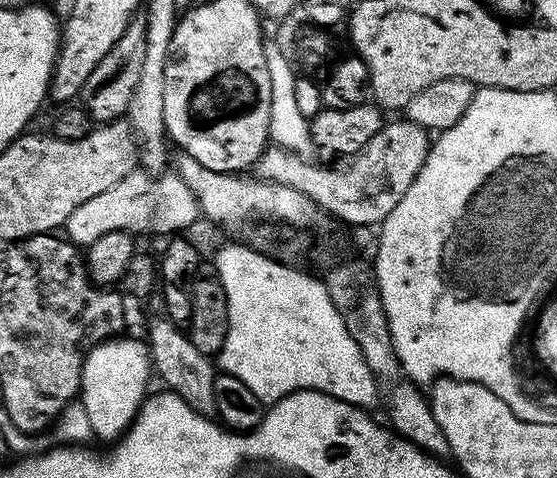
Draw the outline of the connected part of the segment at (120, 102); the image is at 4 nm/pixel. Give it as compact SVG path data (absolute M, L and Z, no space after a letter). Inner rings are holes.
M135 18L129 26L120 34L120 42L104 54L100 66L88 74L88 82L84 82L80 93L81 107L86 109L91 121L101 126L115 120L121 120L127 115L129 103L135 93L136 84L140 79L140 70L143 69L144 54L147 49L145 19Z

